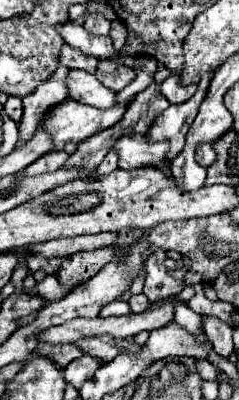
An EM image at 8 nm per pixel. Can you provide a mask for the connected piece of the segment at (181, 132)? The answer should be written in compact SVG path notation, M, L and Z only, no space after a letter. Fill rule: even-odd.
M205 72L201 74L201 82L197 92L183 104L171 104L151 126L151 130L147 132L149 138L155 140L169 140L171 142L171 150L169 150L169 160L175 158L181 152L181 146L185 144L185 134L189 130L189 126L193 124L197 110L205 98L205 92L209 88L209 82L213 78L215 72Z

